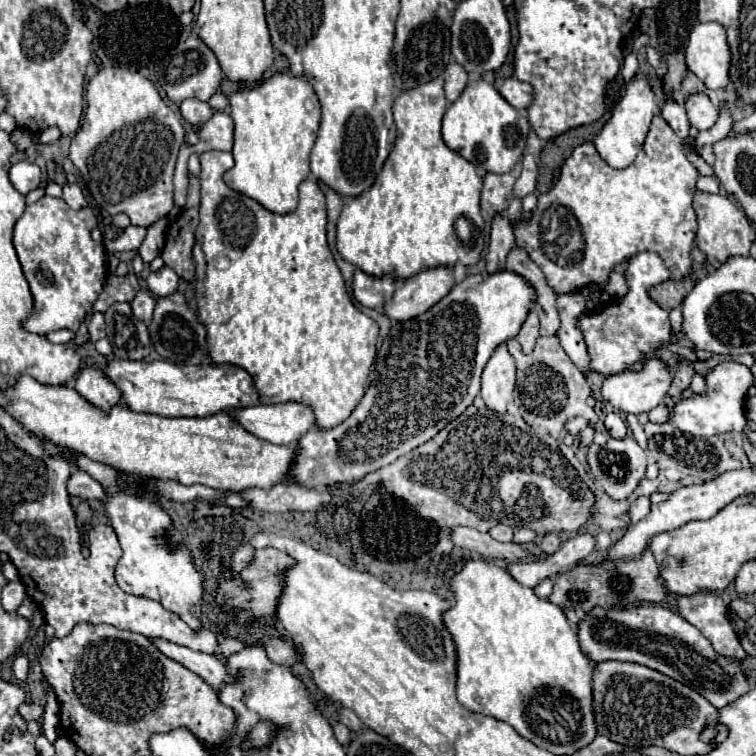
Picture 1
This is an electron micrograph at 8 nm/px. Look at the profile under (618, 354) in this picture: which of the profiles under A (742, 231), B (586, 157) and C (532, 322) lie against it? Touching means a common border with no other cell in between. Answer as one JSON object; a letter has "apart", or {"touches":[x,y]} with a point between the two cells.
{"A":"apart","B":{"touches":[658,255]},"C":"apart"}

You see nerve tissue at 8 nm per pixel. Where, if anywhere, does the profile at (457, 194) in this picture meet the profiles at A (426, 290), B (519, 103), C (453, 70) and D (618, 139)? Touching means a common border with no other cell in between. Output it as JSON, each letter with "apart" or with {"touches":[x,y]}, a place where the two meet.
{"A":{"touches":[425,269]},"B":"apart","C":{"touches":[443,90]},"D":"apart"}

